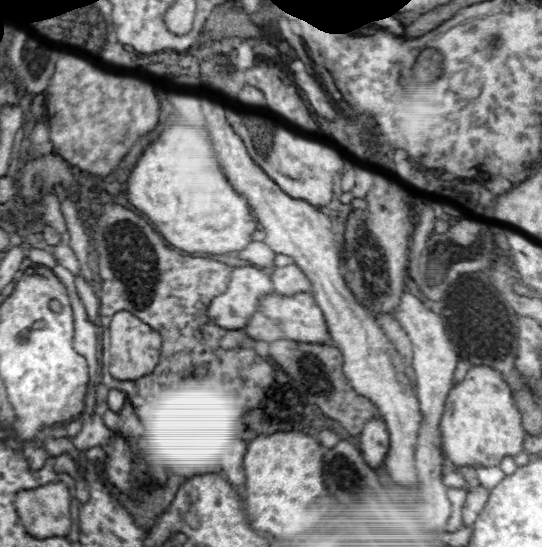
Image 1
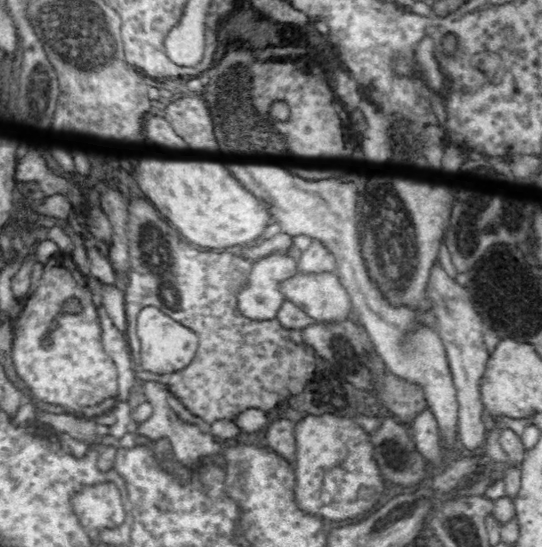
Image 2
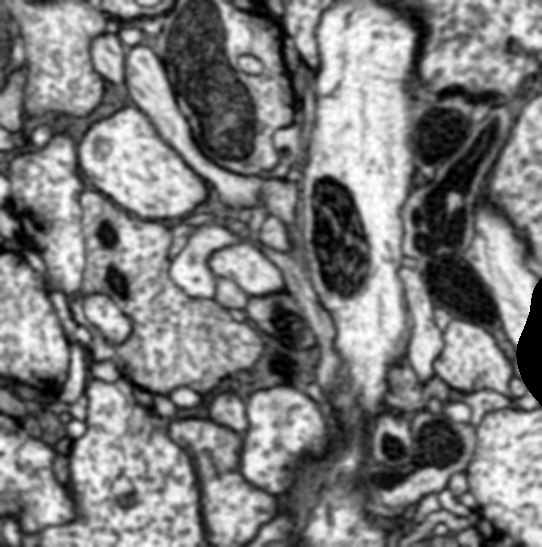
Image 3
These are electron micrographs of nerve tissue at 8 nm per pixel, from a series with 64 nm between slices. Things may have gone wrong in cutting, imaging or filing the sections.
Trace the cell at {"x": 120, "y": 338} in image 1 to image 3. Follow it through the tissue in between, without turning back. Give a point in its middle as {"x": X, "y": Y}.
{"x": 99, "y": 310}

